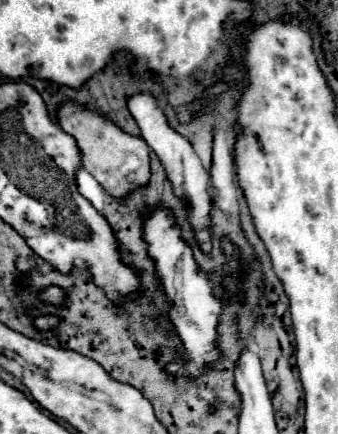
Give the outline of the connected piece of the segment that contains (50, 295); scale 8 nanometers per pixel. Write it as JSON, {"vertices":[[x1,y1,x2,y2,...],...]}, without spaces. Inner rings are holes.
{"vertices":[[48,287,48,289,40,295,40,299,50,301,50,303,54,303,54,305,60,305,60,303,64,301,64,291,60,291,60,287]]}

